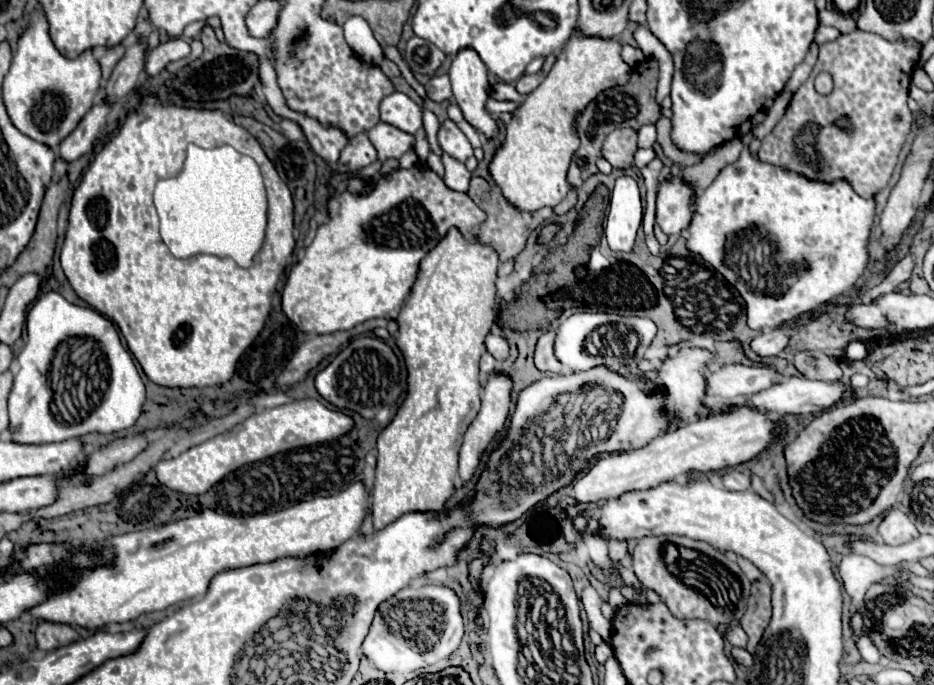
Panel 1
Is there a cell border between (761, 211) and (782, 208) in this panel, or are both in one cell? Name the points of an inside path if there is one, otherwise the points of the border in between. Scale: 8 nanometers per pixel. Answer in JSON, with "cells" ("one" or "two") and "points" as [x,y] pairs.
{"cells":"one","points":[[771,211]]}

